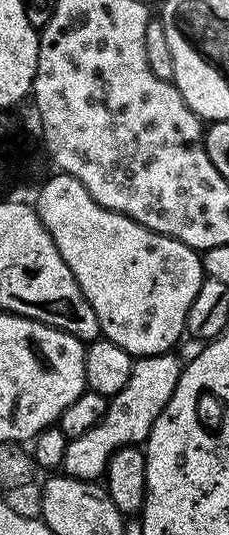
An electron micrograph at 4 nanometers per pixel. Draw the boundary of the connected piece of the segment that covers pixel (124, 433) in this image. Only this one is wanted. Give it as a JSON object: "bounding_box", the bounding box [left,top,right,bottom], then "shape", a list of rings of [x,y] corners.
{"bounding_box":[63,352,180,482],"shape":[[[171,352],[135,358],[129,384],[110,398],[102,422],[68,441],[63,466],[71,466],[69,474],[83,481],[95,482],[106,475],[110,458],[118,449],[146,443],[157,416],[161,416],[165,404],[169,404],[177,388],[180,369],[180,359]]]}

